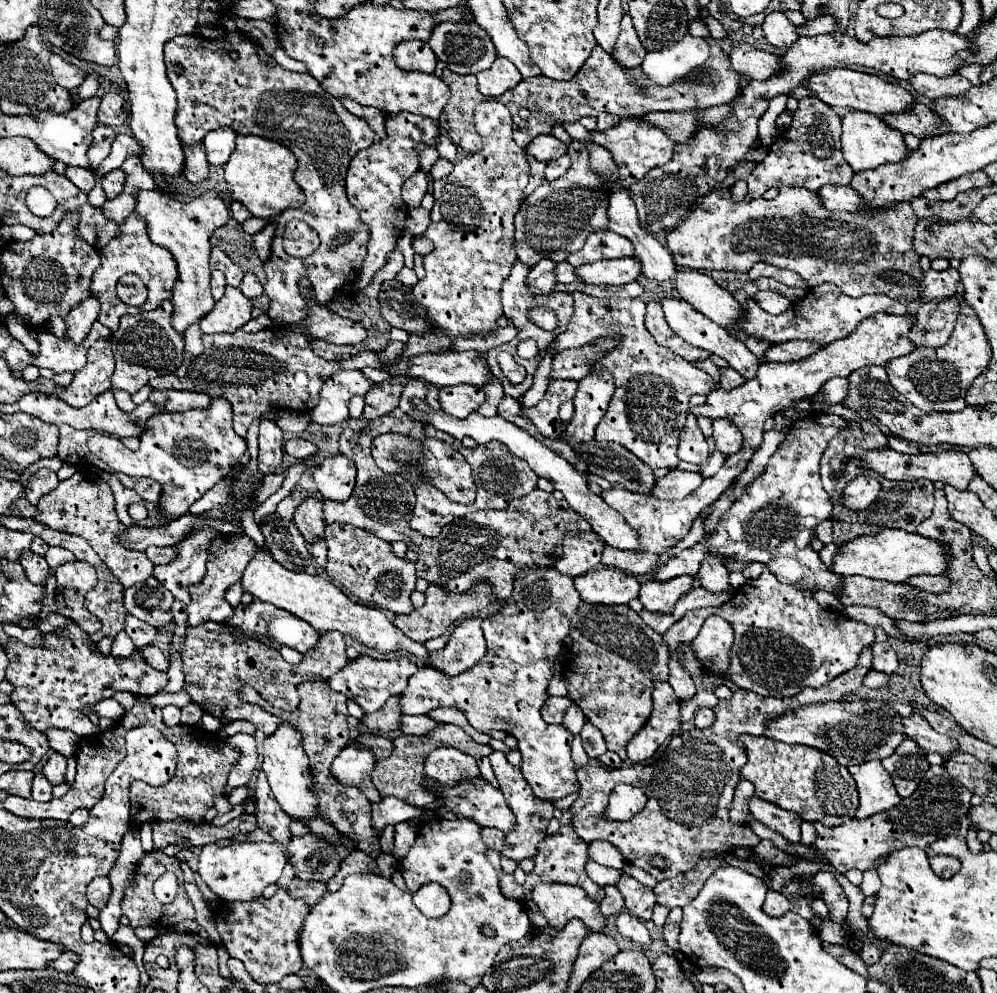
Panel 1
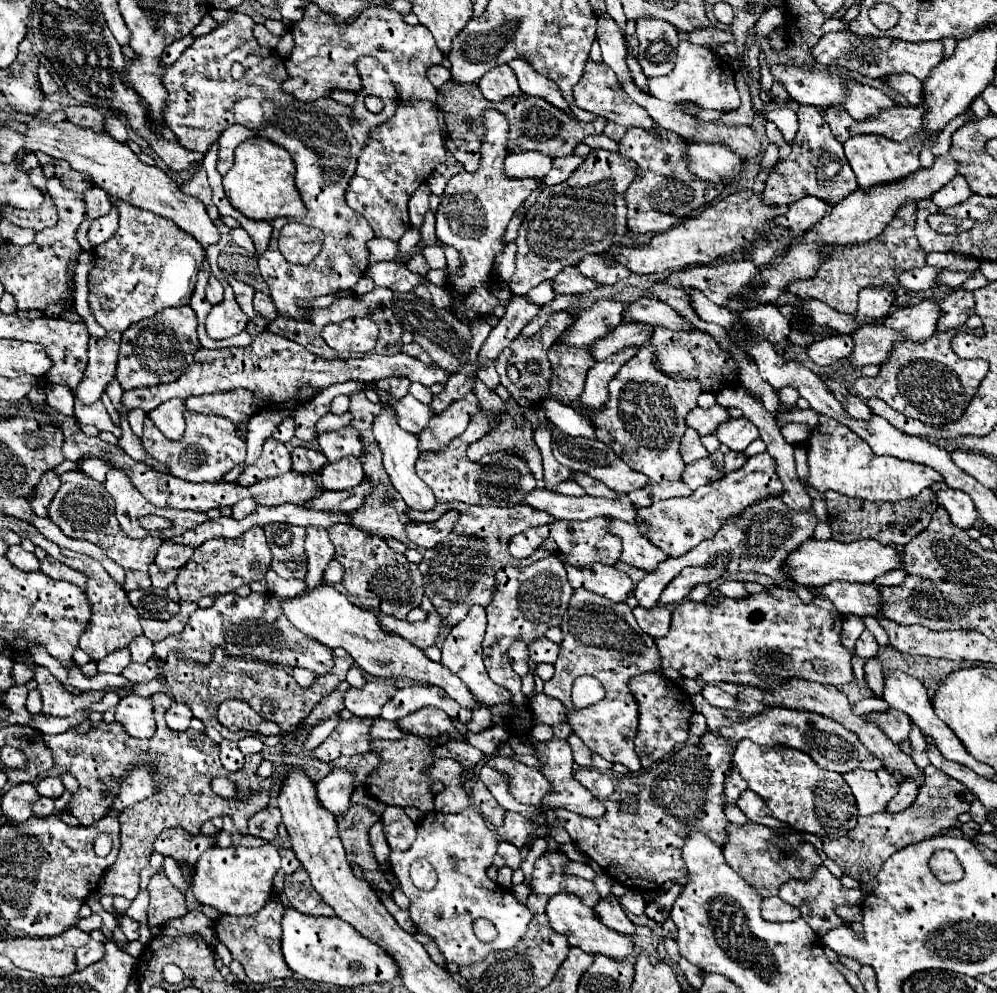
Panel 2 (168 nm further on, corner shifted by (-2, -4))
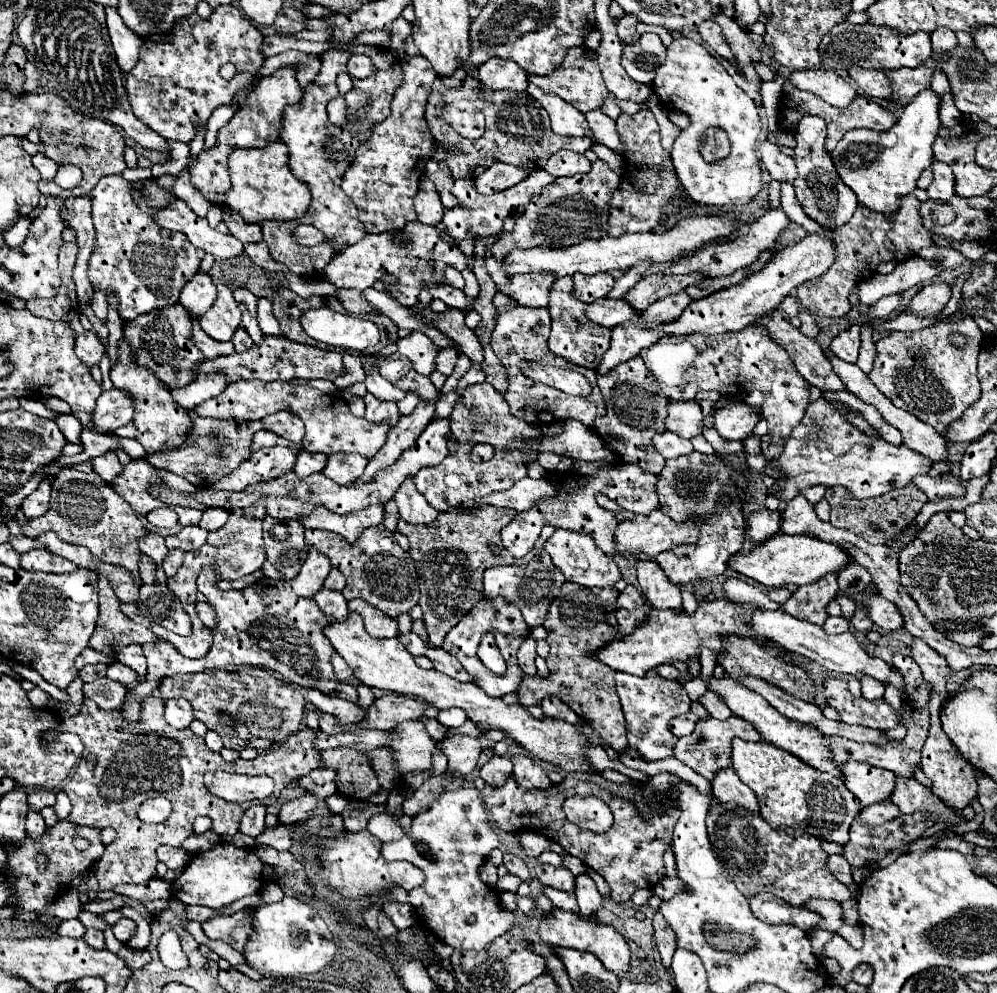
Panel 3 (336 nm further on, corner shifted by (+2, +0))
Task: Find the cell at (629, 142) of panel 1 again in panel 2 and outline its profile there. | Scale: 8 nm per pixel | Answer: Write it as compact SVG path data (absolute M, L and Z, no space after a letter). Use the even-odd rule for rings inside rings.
M593 148L589 156L585 156L583 164L557 186L545 186L539 194L537 202L527 210L517 238L517 270L509 282L513 294L525 294L535 288L543 280L555 278L565 266L575 266L587 254L599 254L611 248L613 244L621 244L627 232L627 206L625 206L625 190L637 178L637 164L619 152L609 152L603 148Z

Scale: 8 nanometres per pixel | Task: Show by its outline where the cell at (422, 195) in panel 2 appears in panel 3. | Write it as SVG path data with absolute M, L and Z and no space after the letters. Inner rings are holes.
M431 180L421 182L419 192L415 196L415 210L417 210L417 220L423 224L435 226L437 222L441 222L445 208L443 208L439 194L437 194L437 188Z

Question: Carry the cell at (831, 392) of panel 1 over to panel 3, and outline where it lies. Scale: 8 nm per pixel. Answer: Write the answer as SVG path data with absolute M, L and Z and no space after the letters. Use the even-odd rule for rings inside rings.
M971 316L939 322L913 332L889 332L875 342L877 356L873 370L869 372L869 380L897 408L907 410L921 422L933 426L939 434L945 434L945 430L959 420L961 414L973 406L981 394L977 380L977 354L981 344L971 336L979 336L979 328ZM955 332L969 338L965 346L953 348L949 336Z

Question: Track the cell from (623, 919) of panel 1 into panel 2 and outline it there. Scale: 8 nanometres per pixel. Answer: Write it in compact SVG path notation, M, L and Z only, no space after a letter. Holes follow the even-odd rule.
M601 898L601 904L595 906L595 912L601 914L601 922L607 924L609 928L613 928L625 936L635 934L635 924L627 918L627 914L623 912L623 908L619 906L617 900Z

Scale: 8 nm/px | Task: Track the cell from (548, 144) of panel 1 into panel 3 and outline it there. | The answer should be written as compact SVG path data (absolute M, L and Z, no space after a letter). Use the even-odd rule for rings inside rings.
M497 162L489 166L481 176L475 178L475 190L481 194L495 194L519 184L525 176L527 172L521 172L519 168Z

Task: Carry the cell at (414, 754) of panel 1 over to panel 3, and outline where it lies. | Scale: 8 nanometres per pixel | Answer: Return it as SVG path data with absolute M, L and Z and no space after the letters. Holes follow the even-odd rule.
M335 748L321 752L321 766L337 772L337 792L347 798L367 800L379 790L369 758L351 748Z

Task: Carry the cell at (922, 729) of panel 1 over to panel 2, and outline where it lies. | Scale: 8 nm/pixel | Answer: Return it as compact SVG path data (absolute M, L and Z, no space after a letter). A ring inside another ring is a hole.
M889 710L883 714L875 712L875 714L869 714L869 720L873 720L897 744L905 742L909 738L911 718L905 712L897 712L897 710Z

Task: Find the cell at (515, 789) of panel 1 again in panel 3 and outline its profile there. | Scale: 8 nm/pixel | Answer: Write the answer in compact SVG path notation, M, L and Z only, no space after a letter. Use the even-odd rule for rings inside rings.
M513 756L513 776L523 788L551 788L551 780L547 772L529 756Z

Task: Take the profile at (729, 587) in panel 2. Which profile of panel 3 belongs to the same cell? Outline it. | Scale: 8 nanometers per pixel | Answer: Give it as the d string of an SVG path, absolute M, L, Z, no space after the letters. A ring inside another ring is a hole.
M729 578L725 582L725 592L729 594L729 598L737 604L751 604L751 606L757 606L757 608L769 608L769 610L779 610L781 604L773 602L767 598L767 594L763 594L757 586L749 586L747 582L743 580L737 580L737 578Z

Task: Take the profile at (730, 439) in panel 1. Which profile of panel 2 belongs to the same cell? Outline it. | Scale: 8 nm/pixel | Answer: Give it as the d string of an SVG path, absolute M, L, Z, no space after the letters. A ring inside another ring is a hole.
M737 418L737 420L727 420L723 424L719 424L715 436L719 438L721 444L725 444L729 450L735 452L743 452L757 436L757 428L753 424L749 424L749 420L745 418Z

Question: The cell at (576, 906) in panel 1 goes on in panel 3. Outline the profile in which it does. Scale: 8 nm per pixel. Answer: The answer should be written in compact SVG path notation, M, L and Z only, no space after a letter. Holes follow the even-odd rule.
M555 910L551 916L547 916L547 918L541 920L539 936L541 936L543 942L547 942L551 946L563 946L563 948L585 950L585 952L595 954L603 962L603 966L609 972L617 974L617 976L625 976L629 972L629 946L627 946L625 938L613 926L595 924L595 922L583 920L577 914L573 914L573 912Z

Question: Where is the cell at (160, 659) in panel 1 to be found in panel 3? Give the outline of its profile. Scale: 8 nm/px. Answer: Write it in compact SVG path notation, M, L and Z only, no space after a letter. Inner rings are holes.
M113 662L113 664L109 664L109 668L107 668L107 678L129 686L129 684L135 684L139 676L137 676L129 666L125 666L125 664L121 664L121 662Z

